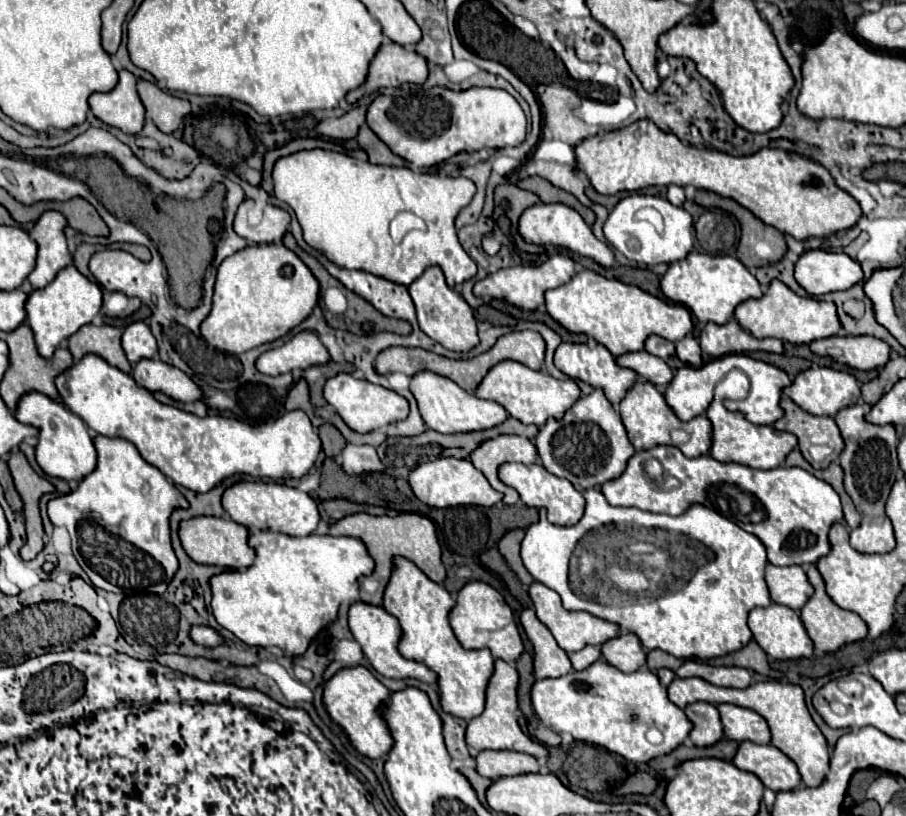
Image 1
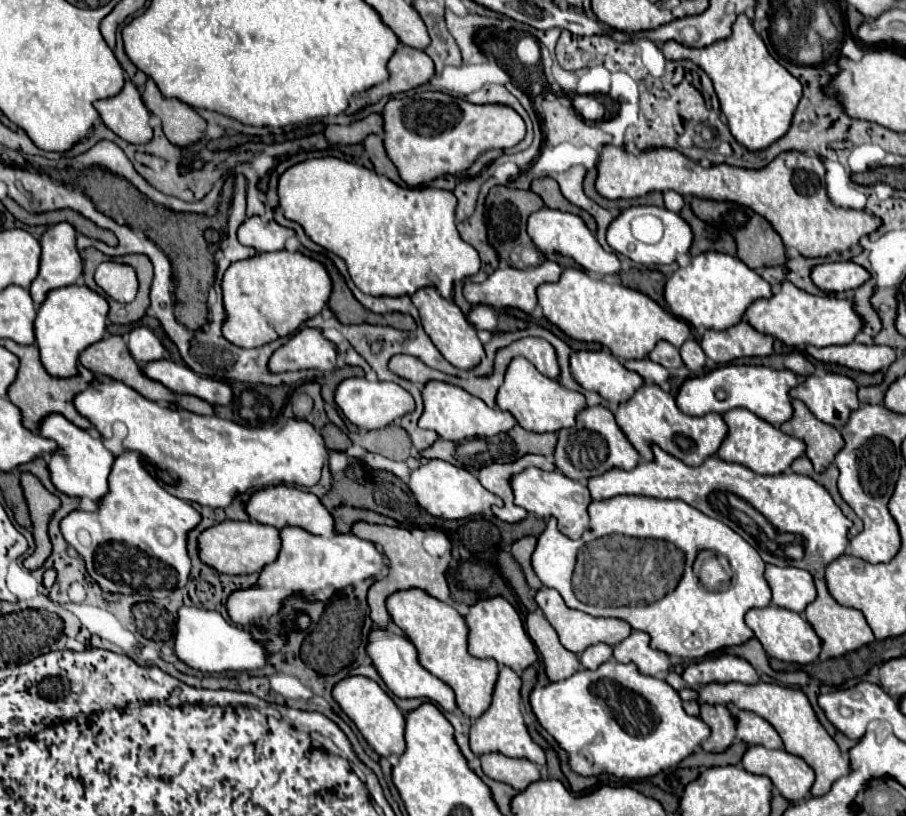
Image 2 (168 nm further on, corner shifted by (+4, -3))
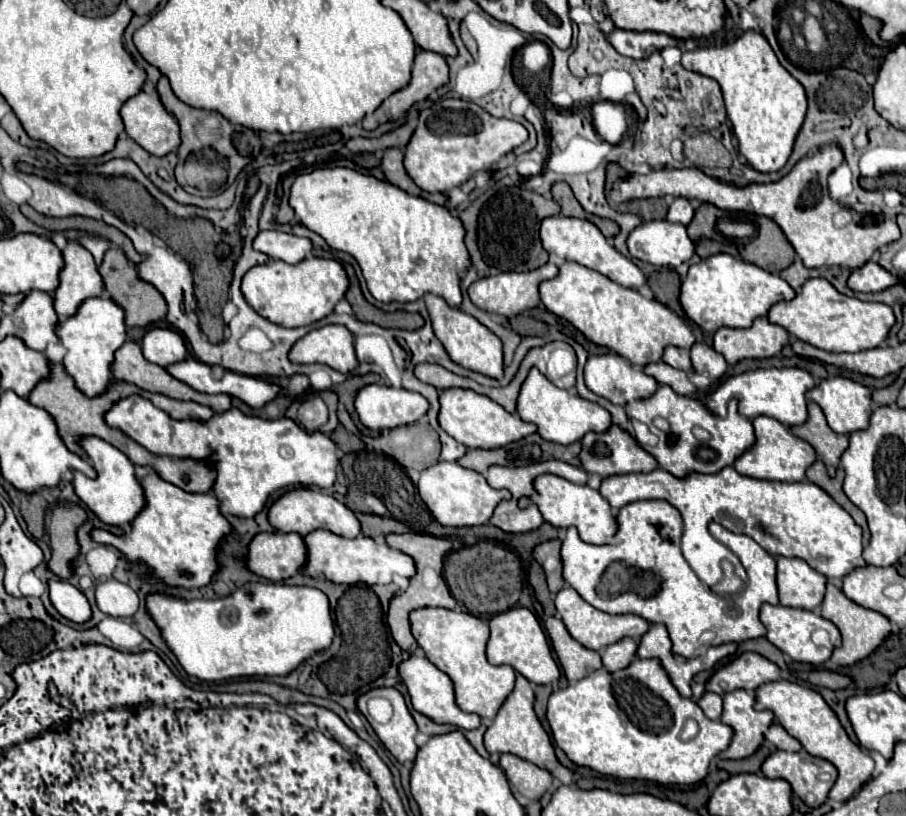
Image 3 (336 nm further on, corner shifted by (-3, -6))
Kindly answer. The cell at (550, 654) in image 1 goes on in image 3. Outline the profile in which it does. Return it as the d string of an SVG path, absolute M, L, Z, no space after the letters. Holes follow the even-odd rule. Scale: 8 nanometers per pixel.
M548 617L544 621L544 627L568 683L576 683L578 679L602 667L598 651L586 649L578 641L574 641L560 617Z

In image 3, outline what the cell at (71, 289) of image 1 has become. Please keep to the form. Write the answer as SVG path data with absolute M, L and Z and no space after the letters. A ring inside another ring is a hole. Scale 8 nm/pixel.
M106 295L84 299L76 313L64 321L58 321L54 327L60 343L66 347L64 369L74 379L76 389L84 395L98 395L106 383L110 383L110 363L114 359L114 351L126 341L126 325L124 311Z

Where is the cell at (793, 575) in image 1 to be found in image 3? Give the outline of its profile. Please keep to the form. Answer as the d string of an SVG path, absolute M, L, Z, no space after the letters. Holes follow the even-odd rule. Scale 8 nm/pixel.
M778 557L776 583L780 605L808 611L820 607L826 589L826 577L822 573L810 569L806 563L802 563L802 559L788 557Z

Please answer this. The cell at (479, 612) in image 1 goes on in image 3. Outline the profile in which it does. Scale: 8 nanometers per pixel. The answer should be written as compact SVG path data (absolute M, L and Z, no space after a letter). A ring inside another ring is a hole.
M512 607L504 613L494 615L488 621L488 627L490 627L490 639L486 645L486 657L492 665L510 665L536 685L550 685L558 681L560 669L552 657L550 643L542 633L542 627L532 611L524 607Z

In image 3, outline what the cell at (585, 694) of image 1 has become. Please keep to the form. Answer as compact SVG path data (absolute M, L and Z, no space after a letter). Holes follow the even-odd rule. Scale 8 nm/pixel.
M634 659L626 669L614 673L608 673L602 667L598 671L592 671L584 679L554 691L548 697L546 719L552 727L556 745L578 767L588 767L600 775L610 775L616 779L644 779L662 785L700 783L706 777L710 761L728 747L734 733L728 725L720 721L710 721L692 699L684 699L670 683L656 659ZM688 717L698 721L700 731L694 739L682 741L680 731Z

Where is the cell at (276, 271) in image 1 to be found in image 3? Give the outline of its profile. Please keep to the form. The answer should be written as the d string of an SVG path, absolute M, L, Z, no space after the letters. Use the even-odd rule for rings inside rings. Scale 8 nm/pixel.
M306 257L296 265L272 259L266 265L252 267L242 277L242 295L246 303L264 319L274 325L292 329L316 323L332 313L334 305L344 297L348 289L348 277L344 267L334 259Z

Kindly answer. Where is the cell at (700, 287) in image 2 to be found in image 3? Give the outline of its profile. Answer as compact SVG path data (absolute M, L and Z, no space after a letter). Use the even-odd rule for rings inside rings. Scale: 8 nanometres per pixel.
M718 253L702 259L688 269L688 275L680 289L680 303L684 313L696 325L700 325L708 333L714 333L720 327L750 327L750 323L756 317L766 315L774 303L792 299L794 295L794 289L778 275L772 275L742 259L734 259L728 253Z

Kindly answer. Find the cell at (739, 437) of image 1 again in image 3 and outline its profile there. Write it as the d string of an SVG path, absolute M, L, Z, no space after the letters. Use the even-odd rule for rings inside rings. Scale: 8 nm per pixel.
M760 415L756 419L752 419L754 425L754 437L756 443L746 449L736 461L734 461L734 469L740 475L748 475L748 477L756 477L756 479L768 479L768 481L804 481L806 479L806 469L814 463L816 459L816 451L812 449L812 445L804 439L794 437L780 421Z

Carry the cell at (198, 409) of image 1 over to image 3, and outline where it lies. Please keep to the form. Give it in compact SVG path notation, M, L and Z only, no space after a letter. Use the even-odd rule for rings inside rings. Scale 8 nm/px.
M126 341L126 343L116 351L114 361L112 361L112 365L110 365L110 371L112 371L112 377L114 377L114 379L132 383L132 385L140 387L142 391L160 393L160 395L166 395L166 397L172 397L172 399L180 399L180 401L196 401L196 403L200 403L200 405L210 407L214 413L222 413L222 411L228 411L228 409L230 409L230 397L228 397L228 395L206 395L206 393L194 391L192 387L186 387L186 383L174 379L164 367L146 361L144 355L142 355L142 351L140 351L140 345L134 343L134 341Z

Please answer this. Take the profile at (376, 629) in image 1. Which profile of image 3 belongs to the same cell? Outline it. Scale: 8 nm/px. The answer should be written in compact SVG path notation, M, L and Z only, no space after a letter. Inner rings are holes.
M410 655L406 661L400 661L398 665L398 675L402 679L402 683L408 689L412 707L418 713L424 713L426 717L430 717L436 723L450 723L454 727L460 729L476 729L480 725L480 717L472 715L472 713L464 713L456 703L454 703L454 689L452 689L452 681L446 673L442 673L434 663L430 663L426 657L420 655Z

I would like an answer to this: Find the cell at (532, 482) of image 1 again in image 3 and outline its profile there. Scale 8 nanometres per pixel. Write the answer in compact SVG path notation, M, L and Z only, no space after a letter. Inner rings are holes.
M544 473L534 479L534 495L530 499L528 497L520 499L518 505L520 505L520 509L526 509L528 505L536 505L540 509L544 521L548 521L554 527L566 529L566 527L574 525L580 533L580 539L586 543L594 543L594 545L612 543L614 531L616 531L612 509L602 499L602 495L598 491L590 489L588 485L576 485L576 483L570 483L558 475Z

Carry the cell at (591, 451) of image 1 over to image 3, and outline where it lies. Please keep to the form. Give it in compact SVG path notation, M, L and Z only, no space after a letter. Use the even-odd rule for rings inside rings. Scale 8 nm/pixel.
M610 425L604 433L586 433L580 443L582 443L580 463L586 473L610 477L610 475L622 475L622 473L646 473L658 467L656 459L650 453L646 453L634 441L634 437L628 431L624 431L620 425Z

